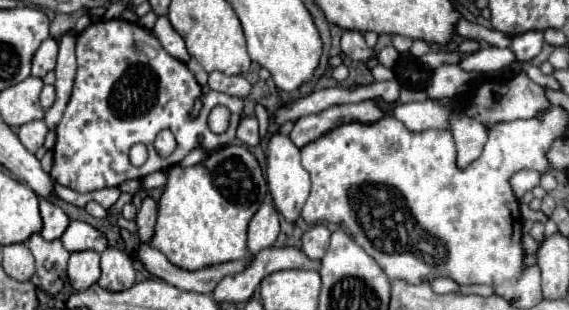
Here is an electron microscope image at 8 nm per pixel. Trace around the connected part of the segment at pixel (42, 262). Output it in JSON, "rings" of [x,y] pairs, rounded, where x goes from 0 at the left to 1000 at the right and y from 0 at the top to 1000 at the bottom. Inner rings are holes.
{"rings":[[[56,755],[42,787],[63,832],[63,884],[56,890],[63,929],[88,948],[105,942],[116,903],[116,852],[123,826],[120,806],[105,774],[81,781],[70,755]]]}

